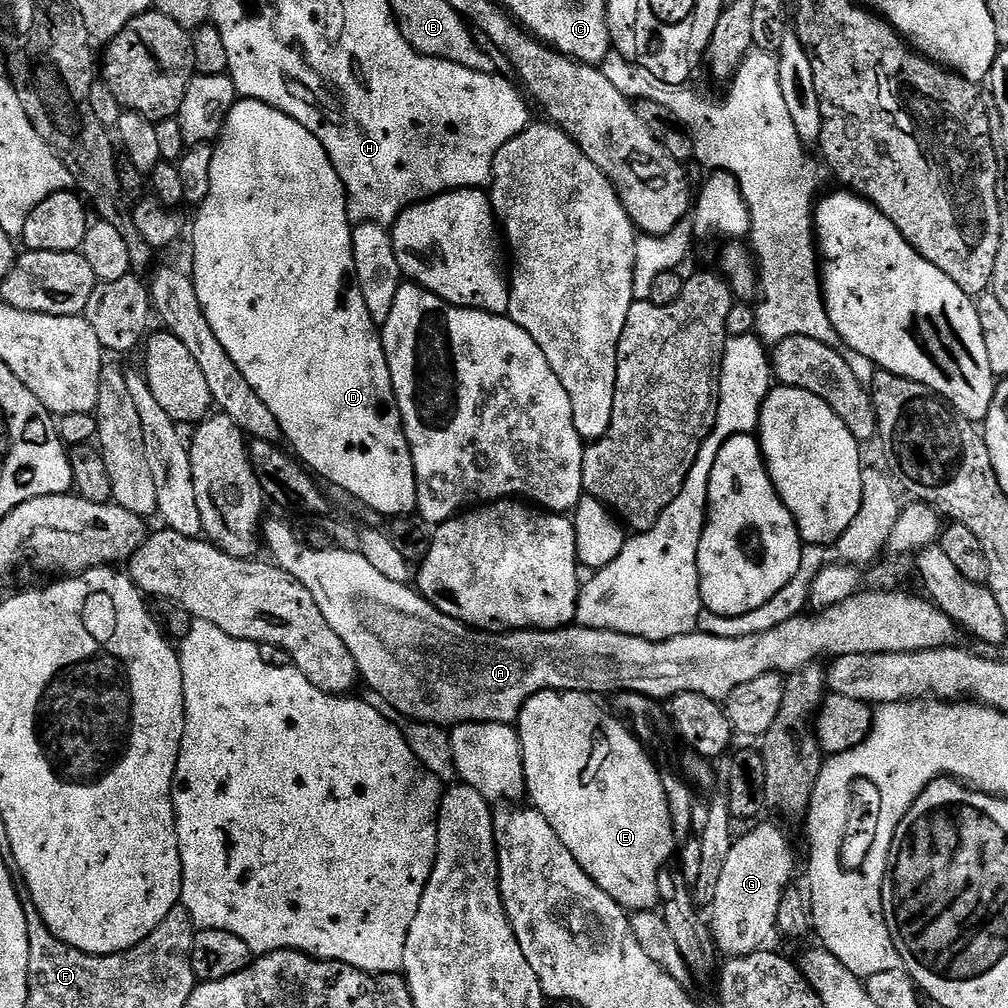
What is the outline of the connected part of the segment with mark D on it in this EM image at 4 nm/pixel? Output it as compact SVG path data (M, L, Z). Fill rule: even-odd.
M237 99L234 107L228 112L228 117L224 119L224 131L220 133L218 143L213 147L212 161L210 162L210 188L208 190L208 197L200 203L197 212L200 213L197 214L196 221L193 224L191 221L190 224L190 232L192 228L192 268L190 267L190 275L196 287L198 302L202 306L202 314L206 314L206 322L210 322L210 330L214 330L214 334L218 337L218 342L222 342L222 347L225 348L226 354L230 354L230 358L234 358L234 366L238 366L238 370L242 370L243 376L246 377L246 382L250 382L250 386L254 386L254 394L258 394L258 398L262 398L262 402L266 402L266 406L270 406L270 414L274 414L274 418L278 418L278 426L280 427L283 439L285 441L289 440L292 443L293 449L291 448L291 451L295 453L300 463L315 473L321 481L327 482L329 480L334 487L341 488L344 492L349 492L354 499L361 500L366 507L373 508L376 512L381 512L382 515L386 516L385 518L407 517L409 514L415 513L416 475L414 474L414 458L412 457L412 451L404 433L404 423L398 410L396 391L390 378L390 366L386 362L384 337L381 329L370 318L370 310L366 310L366 302L362 299L362 290L356 281L354 250L352 249L353 225L348 219L348 191L342 186L342 178L338 178L338 174L334 170L334 166L330 162L330 158L326 154L322 142L318 142L318 138L314 138L314 134L310 134L310 130L306 130L306 126L294 122L294 118L290 118L282 110L278 110L261 100Z

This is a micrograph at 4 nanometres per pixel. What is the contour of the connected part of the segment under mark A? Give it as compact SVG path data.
M265 519L262 540L272 551L271 559L276 567L289 572L299 584L310 590L314 602L318 602L318 610L322 610L322 618L330 622L330 630L346 642L346 650L350 650L354 658L359 679L363 683L365 680L369 689L386 698L396 712L409 720L419 720L421 724L515 725L527 700L539 692L551 691L633 692L657 702L667 701L683 692L693 692L724 702L734 690L738 690L738 686L746 686L746 682L754 682L754 678L762 678L762 674L787 674L819 661L820 656L925 652L953 645L958 633L955 620L925 597L906 592L861 590L834 607L812 614L816 616L801 614L772 630L750 637L722 638L695 631L669 640L647 640L621 632L579 626L555 628L553 632L504 630L497 634L492 630L469 628L467 624L460 624L442 614L415 587L390 582L390 578L378 574L360 551L347 552L337 547L316 550L308 546L304 548L305 552L300 552L301 537L299 540L295 530L284 520Z

